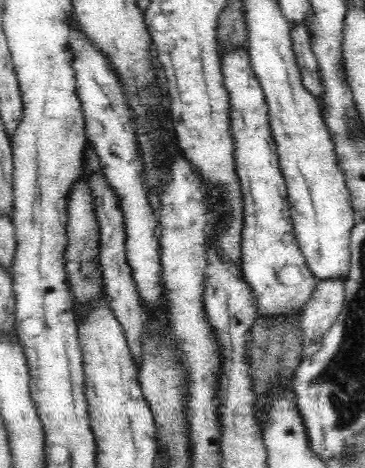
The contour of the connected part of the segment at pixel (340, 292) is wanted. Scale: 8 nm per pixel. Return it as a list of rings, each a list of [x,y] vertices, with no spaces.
[[[320,280],[301,313],[302,356],[318,352],[326,331],[340,316],[345,299],[345,280]]]

